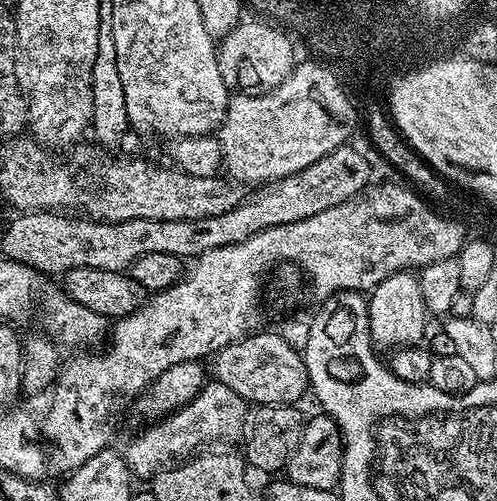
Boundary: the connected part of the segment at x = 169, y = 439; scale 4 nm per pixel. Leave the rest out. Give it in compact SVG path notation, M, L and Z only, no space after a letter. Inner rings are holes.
M210 380L185 405L166 413L149 426L123 449L123 456L134 478L152 478L162 468L184 463L198 451L204 450L208 441L233 441L244 434L251 417L251 405L242 399L231 387Z

